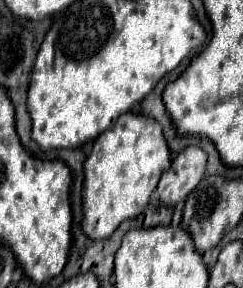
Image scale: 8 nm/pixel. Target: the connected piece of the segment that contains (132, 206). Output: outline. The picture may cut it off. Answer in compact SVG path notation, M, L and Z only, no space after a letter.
M133 112L119 116L115 126L95 140L93 150L85 160L83 232L91 240L105 240L123 220L137 218L157 188L161 174L169 170L169 166L171 152L157 120Z

